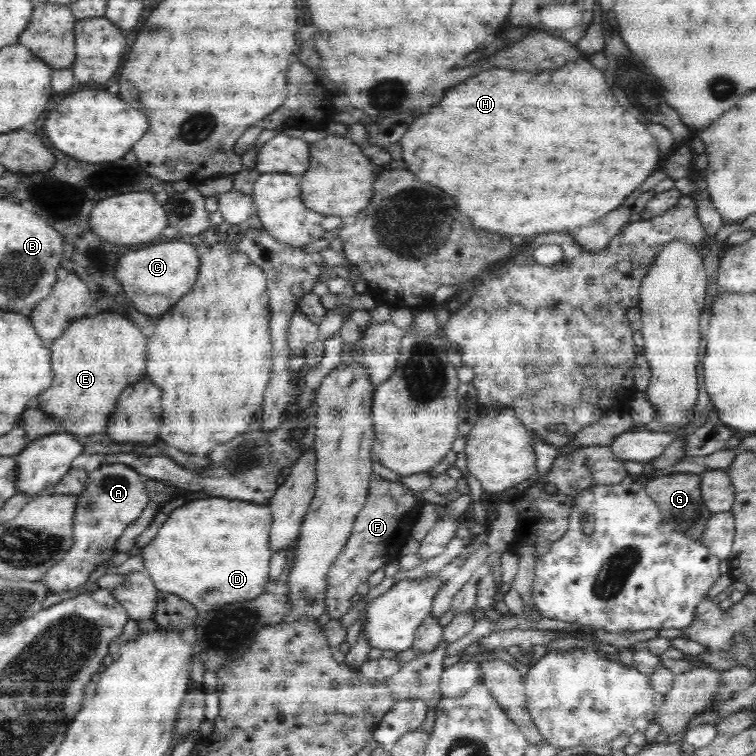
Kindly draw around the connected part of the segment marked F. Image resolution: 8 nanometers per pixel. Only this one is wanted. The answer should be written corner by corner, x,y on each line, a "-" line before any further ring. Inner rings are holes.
374,475
369,485
370,493
352,524
352,534
344,544
340,556
336,556
336,562
332,564
326,577
327,611
331,618
340,618
346,614
352,605
352,596
357,594
358,586
367,582
378,568
398,560
401,546
411,536
411,525
421,502
412,490
398,481

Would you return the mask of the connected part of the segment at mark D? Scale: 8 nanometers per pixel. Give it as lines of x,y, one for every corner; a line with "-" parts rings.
226,497
196,499
196,502
190,501
190,504
186,504
186,506
182,506
182,508
178,508
178,510
172,512
170,520
162,526
162,530
159,530
160,534
144,548
144,552
142,552
142,556
144,556
143,564
146,566
148,575
152,577
153,584
159,592
163,591
179,596
180,599
192,604
201,615
232,602
255,600
264,592
271,589
270,566
268,563
270,562
270,558
272,558
272,547
268,546
268,536
272,521
273,516
269,505
254,504
241,500
228,500

